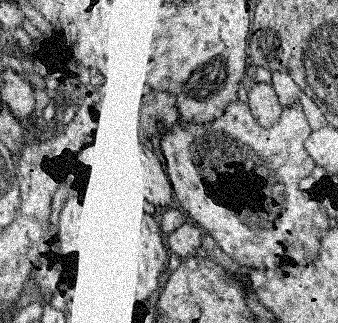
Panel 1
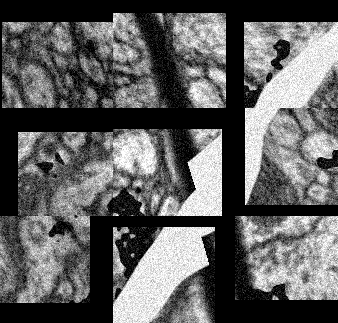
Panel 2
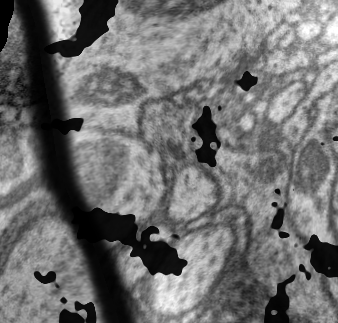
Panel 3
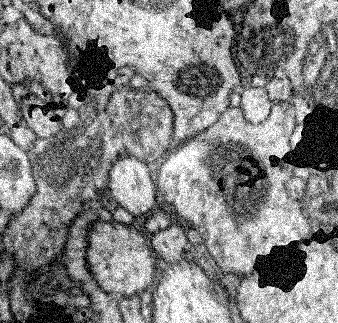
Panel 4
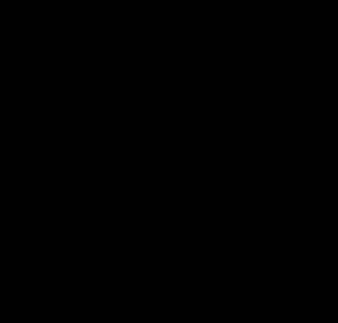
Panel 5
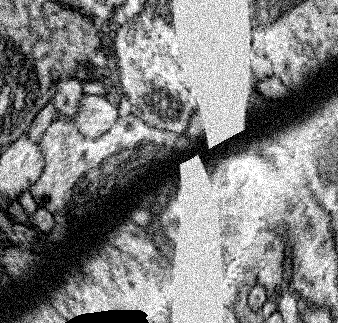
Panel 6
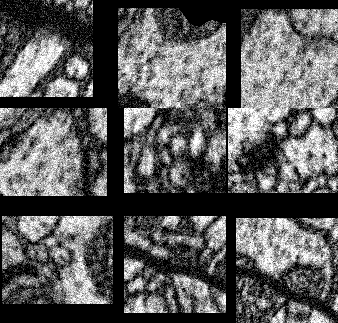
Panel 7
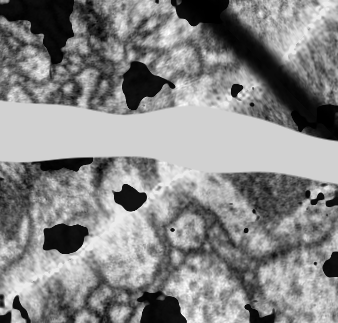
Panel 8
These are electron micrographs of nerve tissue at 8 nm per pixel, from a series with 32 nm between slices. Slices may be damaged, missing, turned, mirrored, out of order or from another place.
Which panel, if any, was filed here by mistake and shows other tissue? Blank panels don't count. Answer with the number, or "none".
none

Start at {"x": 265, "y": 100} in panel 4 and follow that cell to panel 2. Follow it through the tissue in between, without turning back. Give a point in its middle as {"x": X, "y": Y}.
{"x": 205, "y": 99}

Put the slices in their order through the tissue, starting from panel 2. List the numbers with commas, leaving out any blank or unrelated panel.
2, 6, 8, 1, 3, 7, 4

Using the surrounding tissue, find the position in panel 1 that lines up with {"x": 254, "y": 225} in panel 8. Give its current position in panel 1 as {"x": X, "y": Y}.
{"x": 242, "y": 238}

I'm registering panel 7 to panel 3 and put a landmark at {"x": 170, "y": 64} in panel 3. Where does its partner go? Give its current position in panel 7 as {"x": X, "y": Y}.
{"x": 176, "y": 89}

